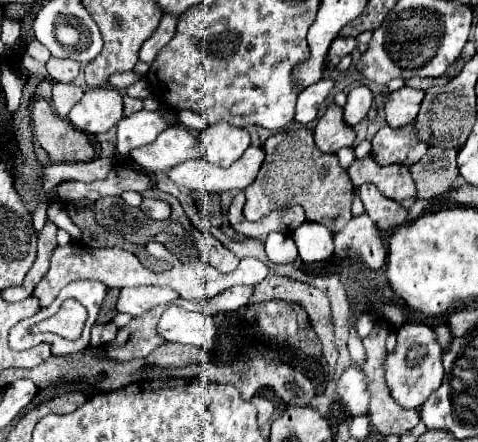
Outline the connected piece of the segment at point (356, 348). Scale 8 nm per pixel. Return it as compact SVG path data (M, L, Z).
M351 328L351 332L349 332L347 348L349 348L349 354L351 354L351 358L353 358L355 364L357 364L357 362L361 364L361 362L365 360L365 356L363 356L363 342L361 342L361 338L357 336L357 330L355 330L355 328Z

